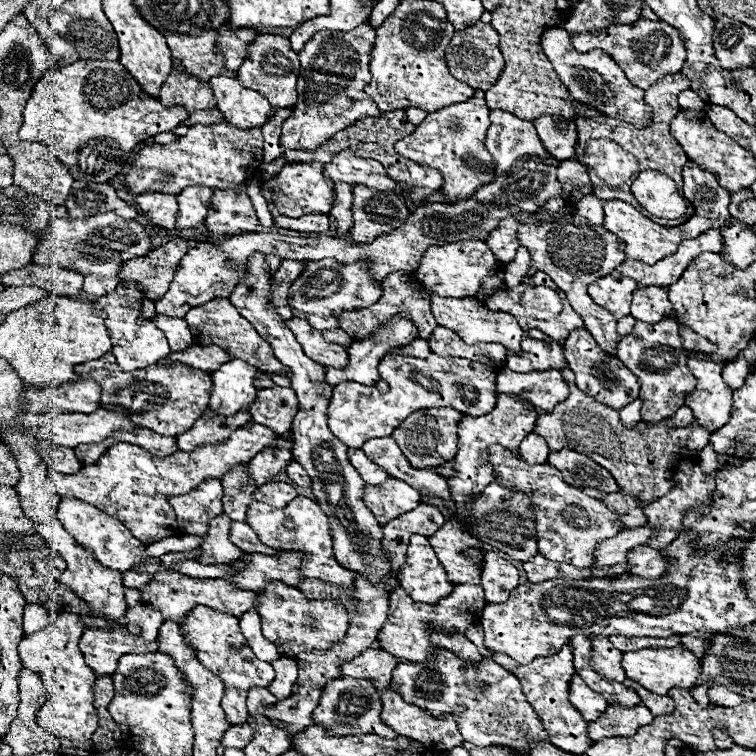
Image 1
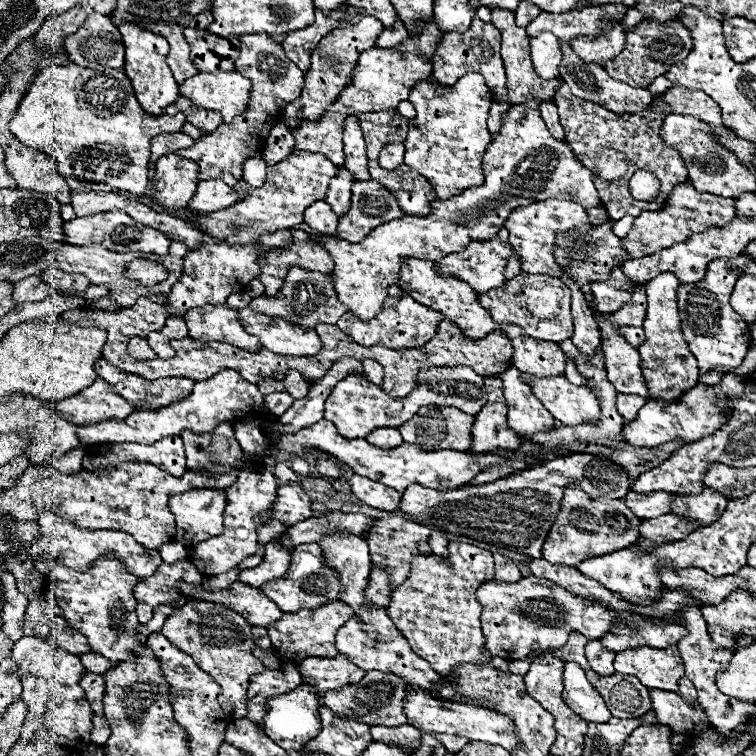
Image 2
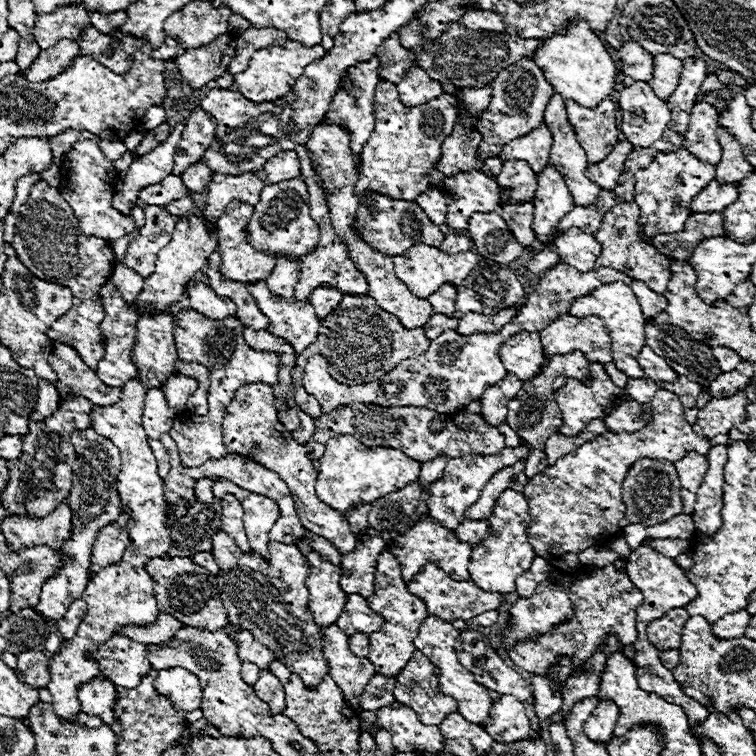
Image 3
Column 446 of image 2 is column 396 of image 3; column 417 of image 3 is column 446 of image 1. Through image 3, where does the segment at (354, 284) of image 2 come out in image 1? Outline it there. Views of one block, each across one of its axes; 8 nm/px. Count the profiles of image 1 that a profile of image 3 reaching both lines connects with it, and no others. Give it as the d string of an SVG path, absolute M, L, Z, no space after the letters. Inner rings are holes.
M492 110L490 112L490 128L486 132L486 146L494 158L496 170L494 180L488 186L478 188L474 196L452 202L452 204L426 204L418 206L410 218L390 234L382 234L368 244L350 244L344 238L336 236L282 236L282 234L246 234L246 236L232 236L232 238L206 238L198 242L182 260L176 270L174 282L170 290L156 300L156 314L184 318L188 308L202 306L218 296L230 296L238 286L238 280L244 276L248 260L254 252L260 254L274 254L282 260L322 260L334 258L340 264L368 264L368 272L376 284L380 284L392 272L414 272L430 246L442 246L450 242L464 242L464 240L486 240L486 236L500 224L500 220L514 216L518 212L536 212L542 208L546 200L560 198L562 188L558 184L558 160L550 156L544 144L538 140L534 122L526 122L510 112Z

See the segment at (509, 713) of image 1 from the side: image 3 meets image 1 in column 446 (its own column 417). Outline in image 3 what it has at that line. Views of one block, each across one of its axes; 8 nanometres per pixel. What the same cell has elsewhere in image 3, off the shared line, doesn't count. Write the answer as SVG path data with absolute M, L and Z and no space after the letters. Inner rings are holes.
M414 652L412 660L396 676L394 698L412 706L424 724L440 726L448 714L456 712L456 700L436 692L438 678L432 672L434 664L422 652Z

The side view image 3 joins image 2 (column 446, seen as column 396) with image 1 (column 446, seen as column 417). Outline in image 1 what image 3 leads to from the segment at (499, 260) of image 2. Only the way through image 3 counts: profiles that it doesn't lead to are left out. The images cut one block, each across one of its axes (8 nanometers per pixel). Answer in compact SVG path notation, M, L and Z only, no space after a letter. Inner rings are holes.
M468 240L462 244L442 244L438 248L426 250L422 264L416 270L420 284L438 296L474 296L482 288L482 280L494 272L498 260L490 248L480 240Z

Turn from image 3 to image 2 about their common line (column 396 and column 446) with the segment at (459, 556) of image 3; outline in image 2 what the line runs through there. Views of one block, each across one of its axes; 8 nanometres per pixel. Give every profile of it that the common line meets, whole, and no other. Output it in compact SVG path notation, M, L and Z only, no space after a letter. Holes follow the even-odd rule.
M434 532L434 534L428 538L428 544L430 544L430 548L432 548L432 552L434 552L436 556L442 556L442 558L448 556L448 552L446 552L448 538L446 538L442 532Z

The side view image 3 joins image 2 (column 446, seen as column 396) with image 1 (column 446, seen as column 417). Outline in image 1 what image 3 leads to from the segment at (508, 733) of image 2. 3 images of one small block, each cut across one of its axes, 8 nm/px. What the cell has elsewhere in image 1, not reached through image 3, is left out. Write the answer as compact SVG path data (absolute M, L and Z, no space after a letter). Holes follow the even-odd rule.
M388 688L386 692L382 692L382 720L396 732L402 736L408 736L412 740L422 742L430 752L448 752L456 746L460 746L464 740L460 736L458 724L456 724L456 716L450 714L446 718L436 718L430 716L426 710L414 706L414 704L406 704L402 700L402 694L398 694L396 690Z

